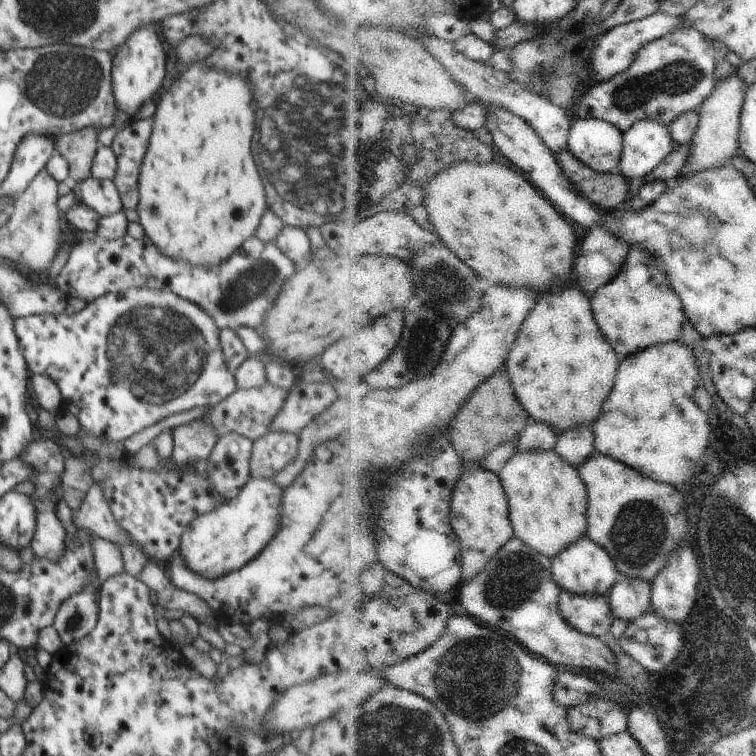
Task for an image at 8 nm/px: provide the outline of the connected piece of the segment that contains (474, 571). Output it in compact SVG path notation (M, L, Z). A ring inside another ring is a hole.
M480 463L468 464L467 472L461 478L461 482L454 493L451 523L463 546L463 555L461 556L463 577L465 582L469 582L474 580L515 537L514 525L511 519L511 502L500 475L484 470Z

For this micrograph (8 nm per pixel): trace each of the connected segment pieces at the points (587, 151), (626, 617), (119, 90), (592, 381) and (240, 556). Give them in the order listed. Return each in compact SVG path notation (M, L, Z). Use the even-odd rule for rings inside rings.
M600 119L579 120L573 125L569 149L588 166L599 173L618 171L625 153L625 132L614 123Z
M621 577L608 598L615 617L630 626L652 610L653 585L640 579Z
M152 25L137 29L113 53L111 81L117 111L114 122L109 127L102 128L98 134L98 141L102 145L111 146L117 134L136 120L134 117L137 116L142 106L152 101L162 86L162 80L166 76L166 70L164 70L166 54L164 54L162 42L154 33L153 28Z
M564 286L554 294L546 294L538 306L533 308L533 313L530 314L529 320L525 322L522 327L521 334L518 337L517 344L513 348L513 352L509 356L509 364L507 366L509 370L509 375L511 376L518 400L521 401L522 406L525 407L526 412L529 414L531 423L546 423L550 425L552 429L556 431L556 434L561 438L563 434L568 433L581 427L594 427L597 422L601 420L602 408L604 404L609 401L610 394L613 393L614 386L617 384L616 378L618 378L618 372L620 372L620 364L618 362L618 351L610 344L610 340L604 336L598 320L596 320L596 313L593 307L593 298L587 292L582 292L578 286Z
M250 477L233 499L212 512L197 516L181 536L178 550L187 568L213 581L248 564L274 536L282 496L283 489L271 479Z

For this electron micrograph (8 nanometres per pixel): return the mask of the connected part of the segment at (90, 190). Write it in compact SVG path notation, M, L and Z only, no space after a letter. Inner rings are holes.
M90 176L72 184L72 191L80 203L92 208L100 217L124 211L113 179L97 179Z

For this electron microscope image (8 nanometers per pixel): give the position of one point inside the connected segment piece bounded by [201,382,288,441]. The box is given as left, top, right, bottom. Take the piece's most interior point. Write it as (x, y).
(249, 412)

